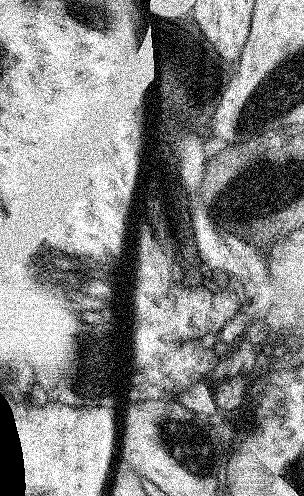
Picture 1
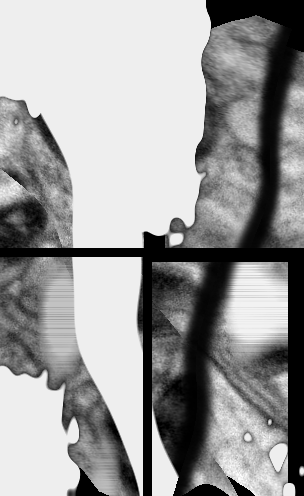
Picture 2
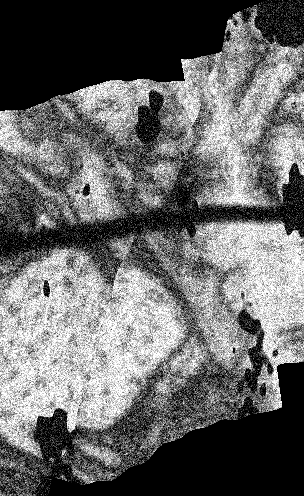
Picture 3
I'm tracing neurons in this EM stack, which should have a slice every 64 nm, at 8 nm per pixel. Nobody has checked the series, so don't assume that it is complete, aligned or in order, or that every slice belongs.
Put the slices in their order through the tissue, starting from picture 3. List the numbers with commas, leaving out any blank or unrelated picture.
3, 1, 2

